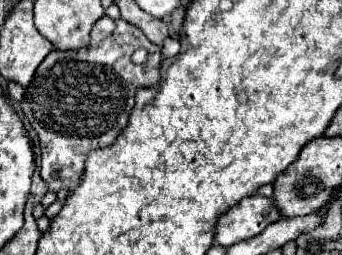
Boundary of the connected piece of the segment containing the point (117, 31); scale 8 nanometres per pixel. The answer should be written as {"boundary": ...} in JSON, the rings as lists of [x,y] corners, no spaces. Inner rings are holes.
{"boundary":[[[101,17],[93,29],[91,29],[91,43],[89,47],[77,49],[77,51],[51,51],[43,63],[39,65],[31,85],[25,89],[21,109],[25,117],[29,119],[31,127],[35,129],[39,143],[41,143],[41,177],[47,183],[49,191],[61,191],[69,189],[73,191],[79,185],[79,179],[83,177],[85,171],[85,161],[91,151],[109,147],[115,137],[125,129],[129,123],[131,109],[135,105],[135,93],[139,89],[149,89],[159,81],[159,67],[161,67],[161,47],[151,43],[143,31],[123,19],[111,19],[111,17]],[[143,47],[147,49],[147,59],[143,63],[133,63],[131,57],[133,53]],[[59,171],[59,179],[53,181],[51,173]]]}

